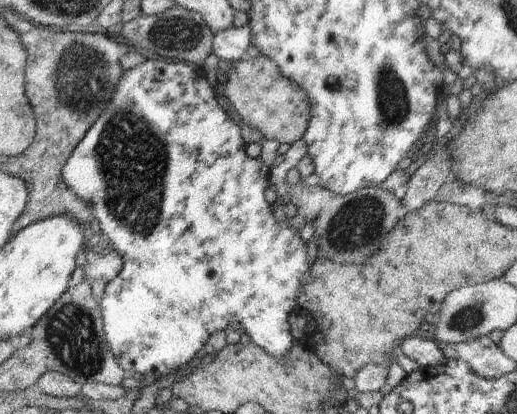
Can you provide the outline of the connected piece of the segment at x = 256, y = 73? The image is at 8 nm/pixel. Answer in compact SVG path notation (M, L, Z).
M259 55L250 60L237 61L228 73L227 83L224 84L224 87L224 96L239 113L241 120L252 129L261 132L266 139L292 145L292 143L303 138L303 134L309 126L309 118L311 118L309 98L295 82L290 82L281 74L280 67L271 61L271 58Z

